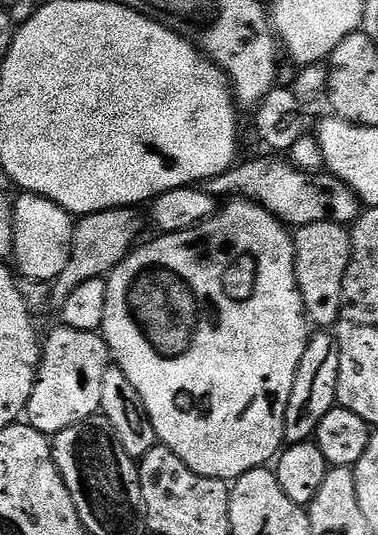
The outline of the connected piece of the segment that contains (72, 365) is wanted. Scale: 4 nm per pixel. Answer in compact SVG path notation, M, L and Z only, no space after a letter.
M56 327L56 331L49 332L42 340L39 372L25 412L27 426L48 437L60 435L69 425L100 414L105 369L113 363L111 351L99 331Z

